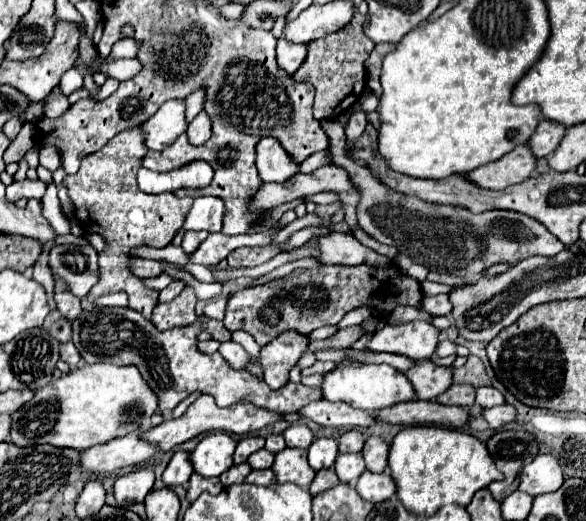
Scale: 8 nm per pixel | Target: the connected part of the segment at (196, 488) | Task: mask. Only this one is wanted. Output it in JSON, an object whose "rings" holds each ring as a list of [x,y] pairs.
{"rings":[[[192,474],[188,480],[188,502],[194,502],[202,492],[210,492],[210,494],[220,494],[224,486],[220,486],[218,478],[204,478],[200,474]]]}

